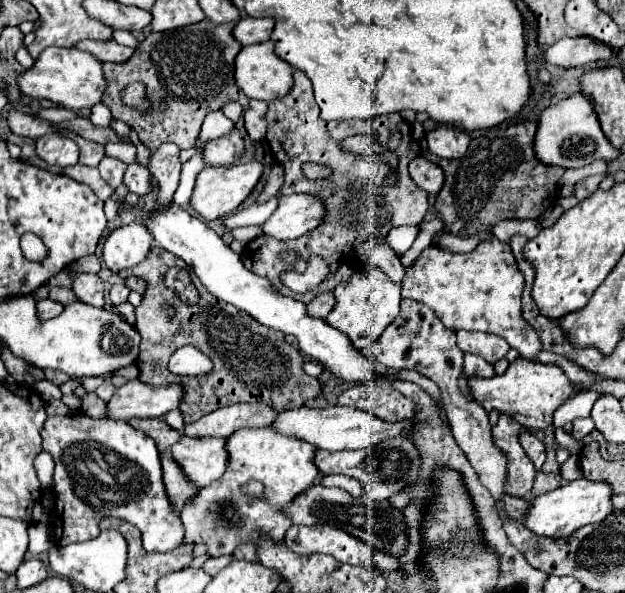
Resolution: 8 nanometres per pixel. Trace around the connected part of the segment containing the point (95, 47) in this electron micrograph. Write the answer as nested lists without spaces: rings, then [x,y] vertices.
[[[90,39],[88,41],[78,41],[76,49],[88,51],[90,55],[94,55],[102,63],[126,63],[132,57],[132,53],[134,53],[134,49],[118,45],[116,41],[96,43],[96,41],[90,41]]]

